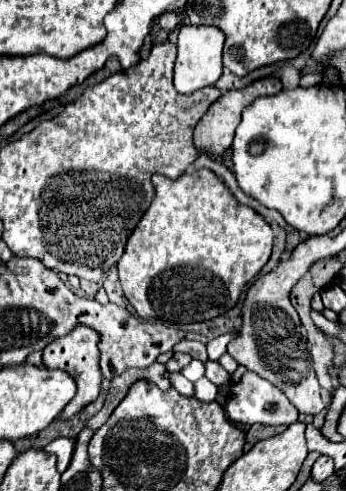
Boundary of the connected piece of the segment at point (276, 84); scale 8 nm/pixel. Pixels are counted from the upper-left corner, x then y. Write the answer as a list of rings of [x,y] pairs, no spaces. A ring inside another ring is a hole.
[[[259,78],[255,82],[251,82],[247,88],[239,88],[239,90],[229,90],[225,92],[201,118],[201,122],[195,126],[195,142],[199,150],[205,150],[207,154],[223,154],[231,142],[233,142],[233,134],[235,128],[241,122],[241,112],[245,106],[249,106],[259,94],[277,94],[279,90],[283,90],[281,80],[277,78]]]

